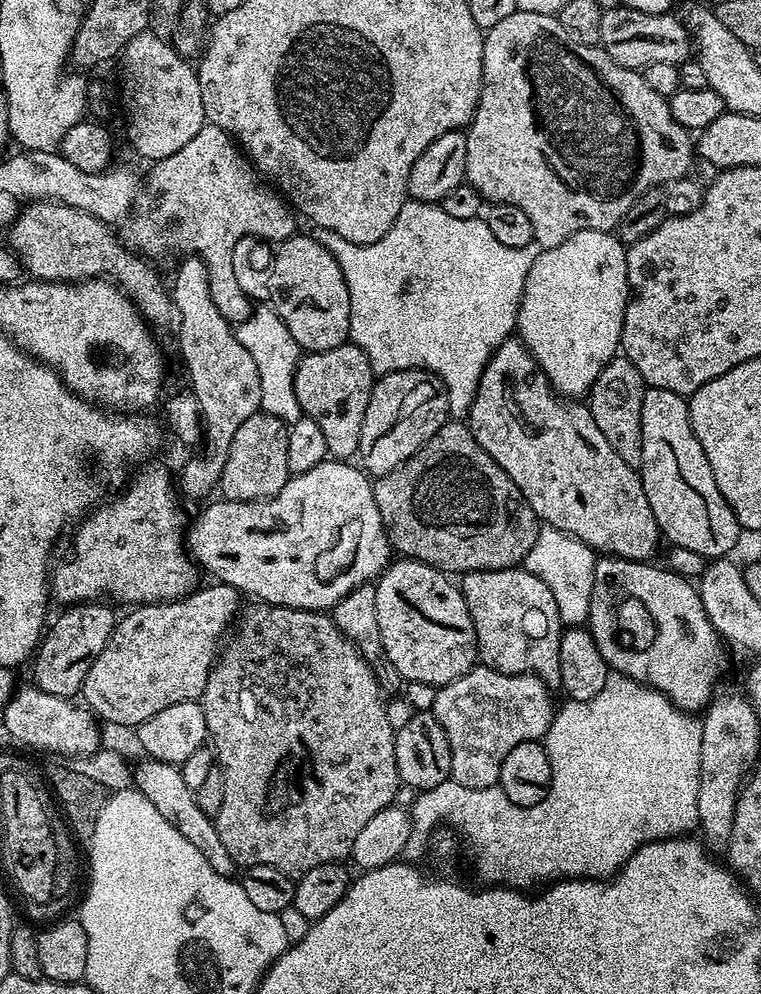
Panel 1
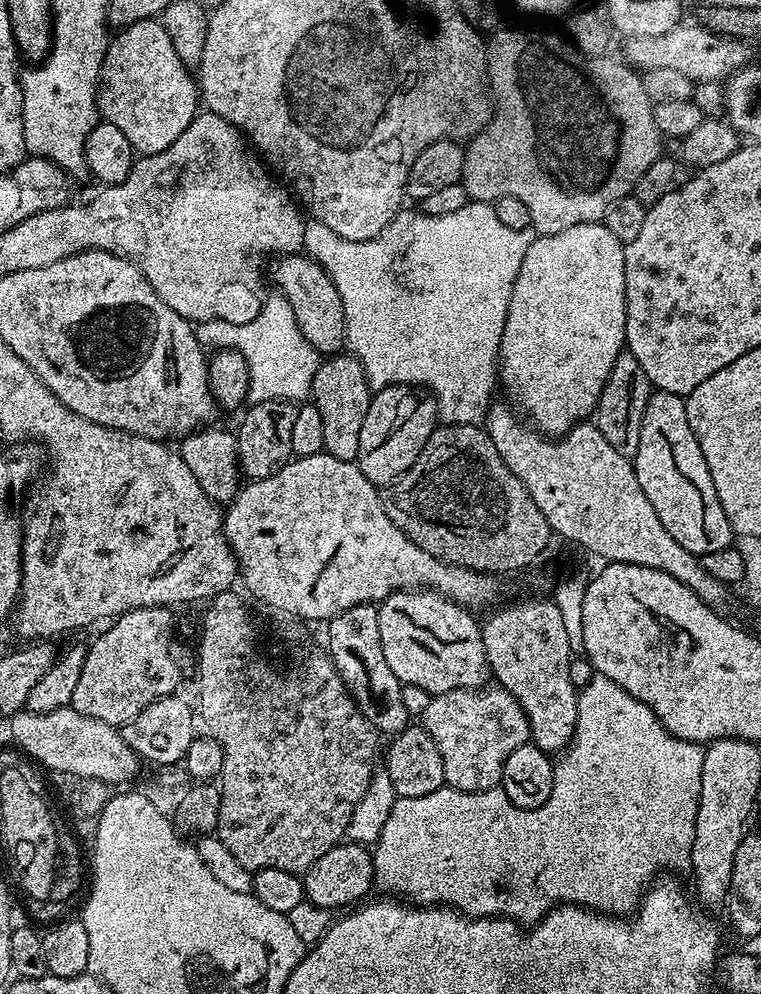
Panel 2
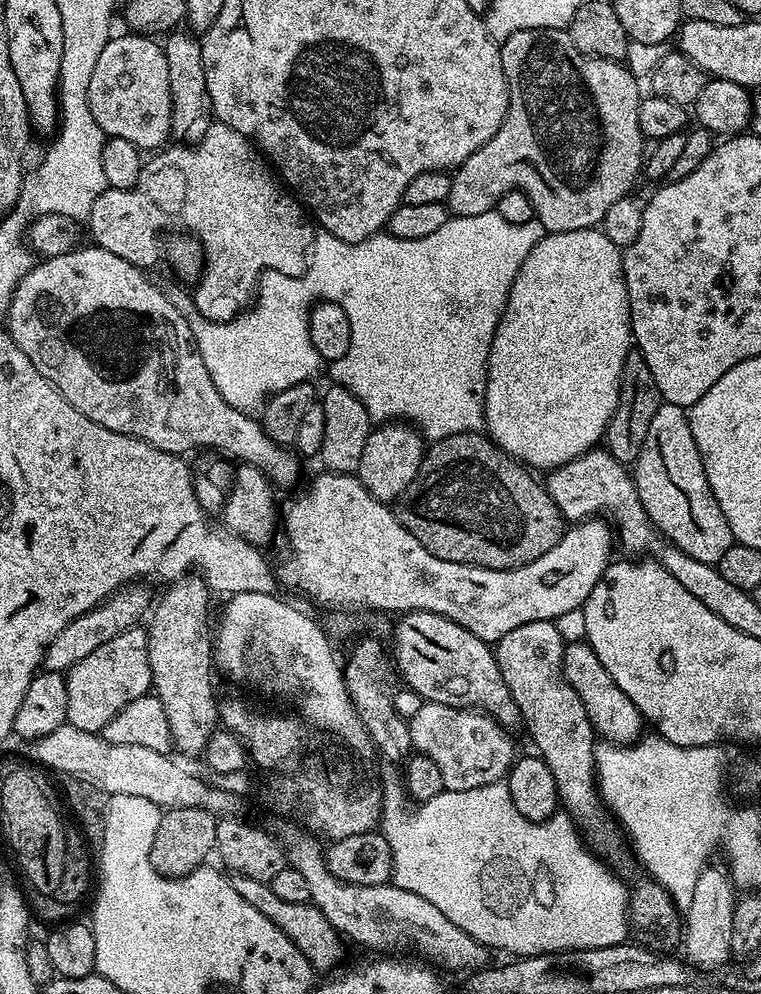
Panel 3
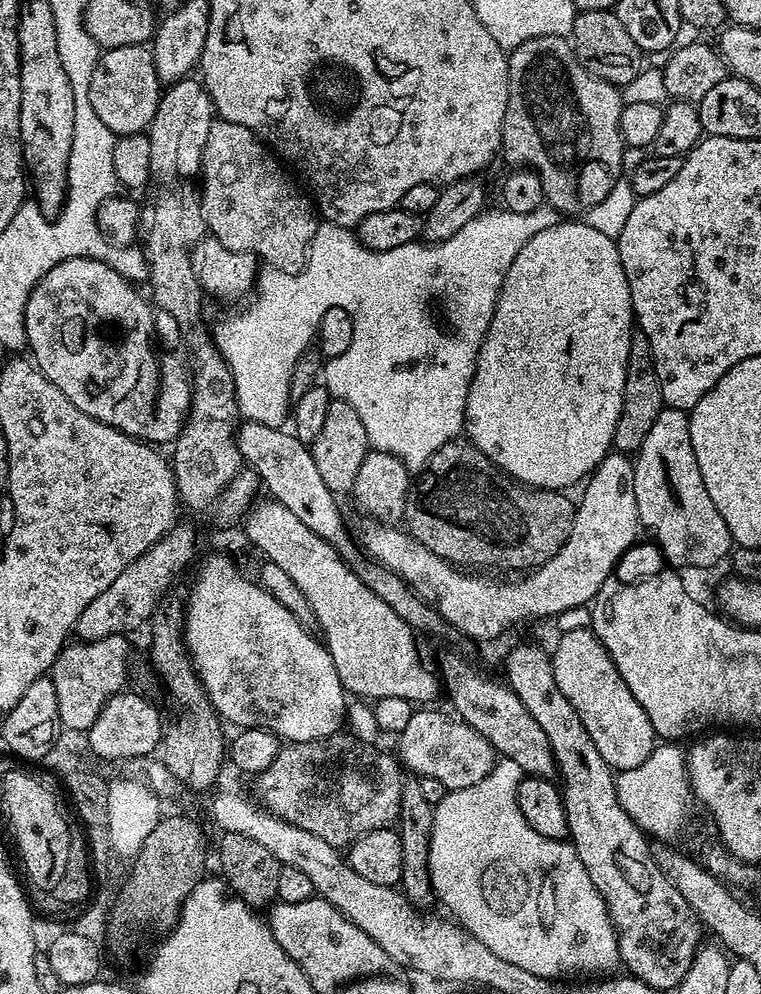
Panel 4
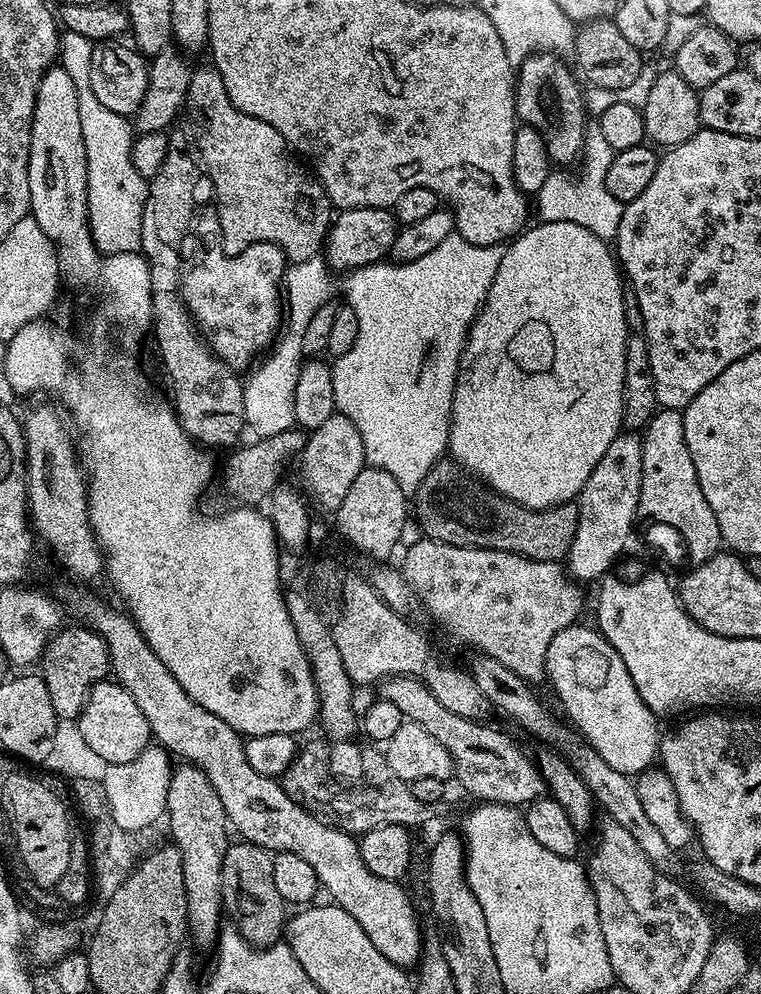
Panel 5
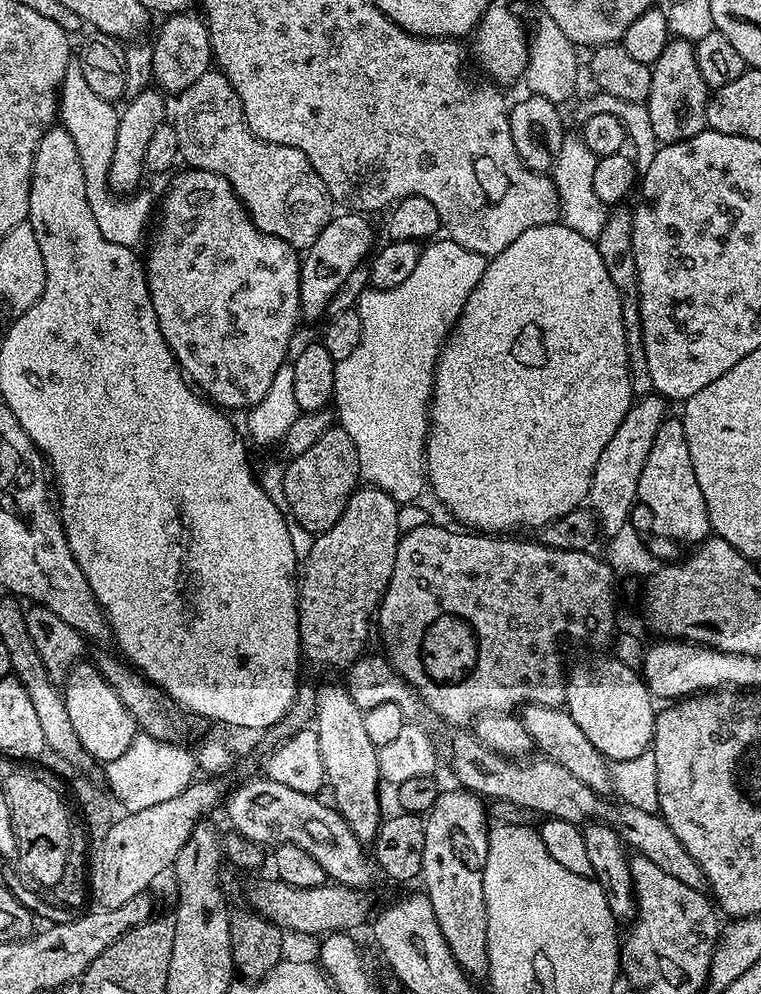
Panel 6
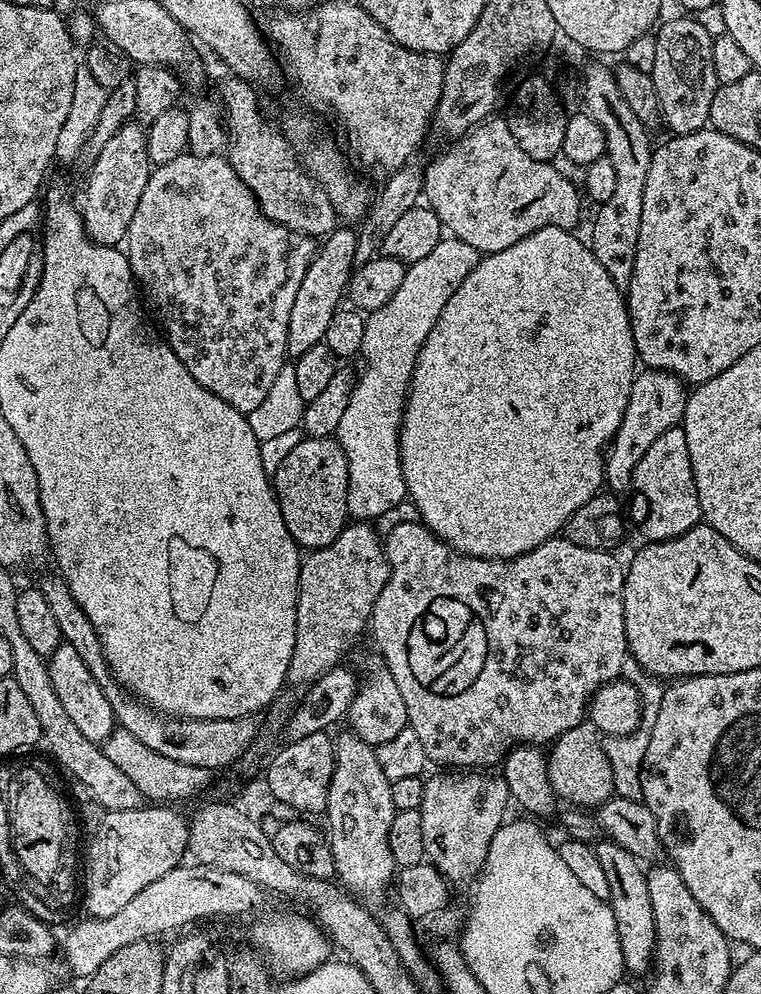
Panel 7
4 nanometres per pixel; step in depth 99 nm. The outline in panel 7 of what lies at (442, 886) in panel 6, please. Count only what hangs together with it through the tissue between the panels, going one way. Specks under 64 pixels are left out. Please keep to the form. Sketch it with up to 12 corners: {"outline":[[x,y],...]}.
{"outline":[[503,775],[424,780],[427,863],[453,885],[481,875],[505,823]]}

